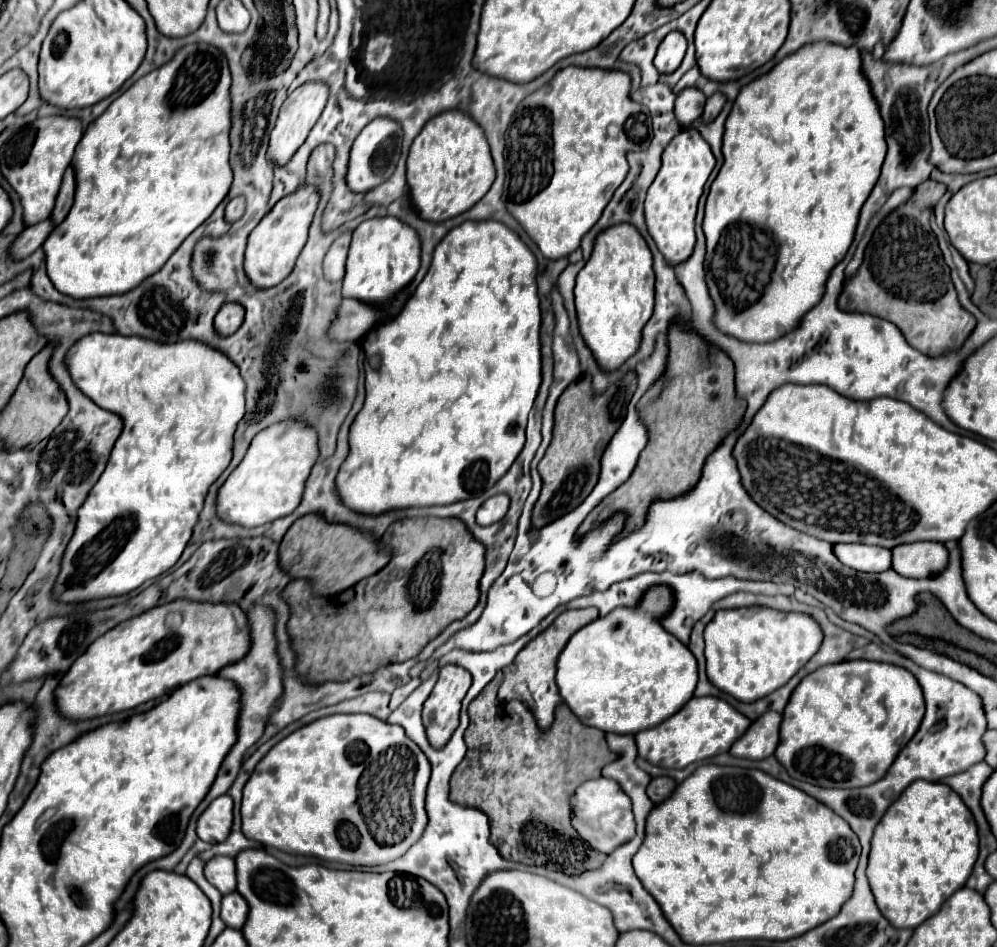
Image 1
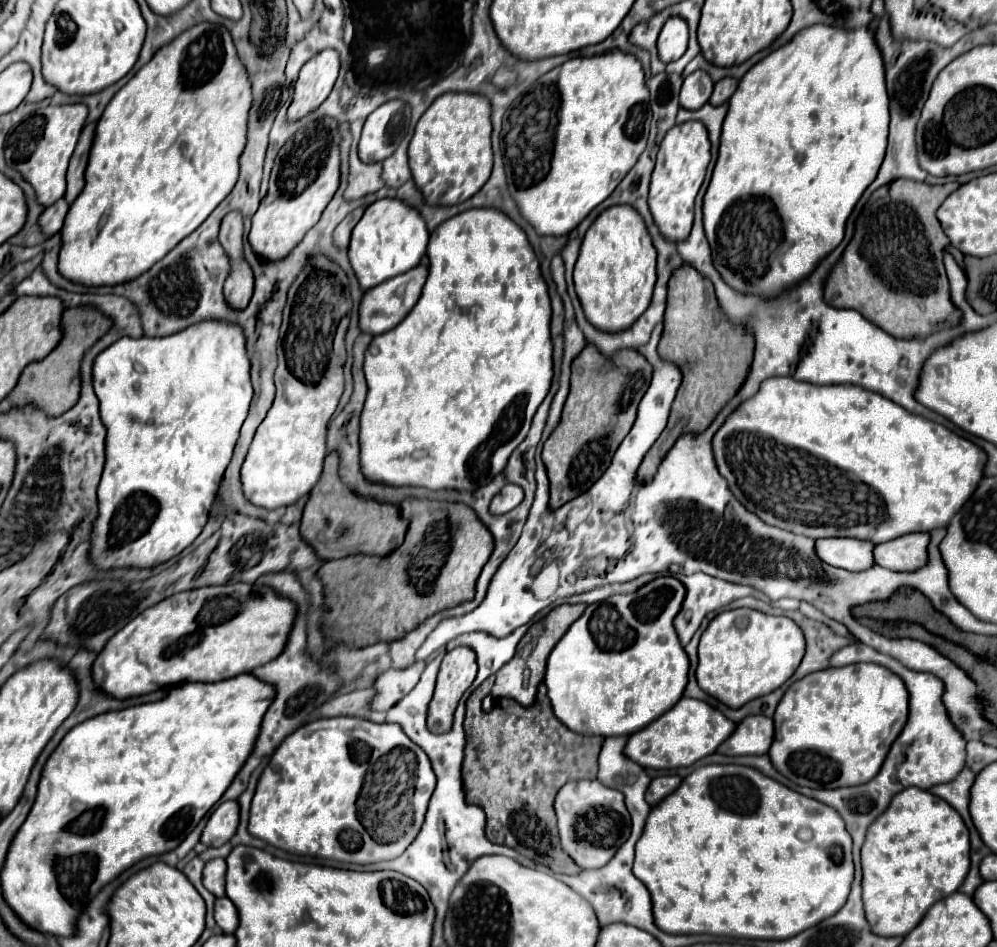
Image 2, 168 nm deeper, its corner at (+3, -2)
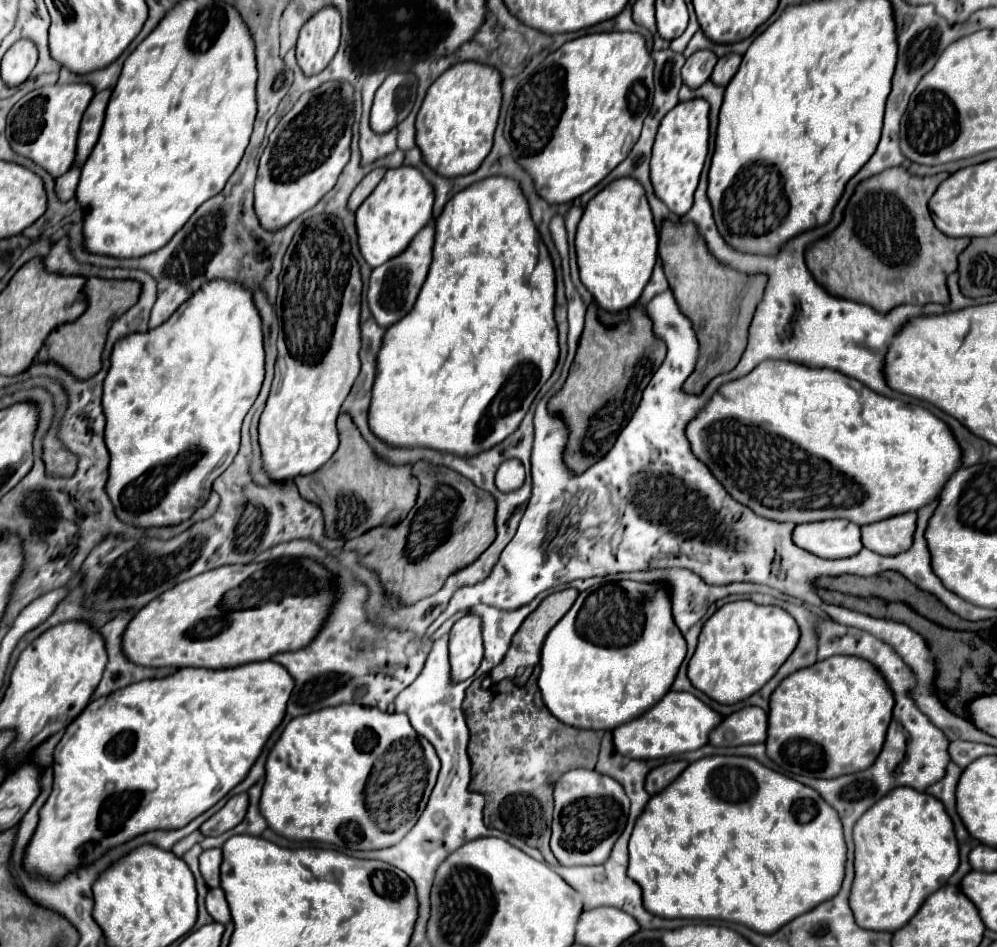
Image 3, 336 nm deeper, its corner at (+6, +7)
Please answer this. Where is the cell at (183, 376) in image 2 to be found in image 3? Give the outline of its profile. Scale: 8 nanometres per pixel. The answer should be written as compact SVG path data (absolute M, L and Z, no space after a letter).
M216 280L212 284L204 284L188 304L182 304L180 310L176 310L176 316L168 320L168 324L162 324L160 328L148 330L148 332L134 332L124 338L120 338L112 352L110 352L110 370L104 378L104 394L102 394L102 410L106 416L106 446L110 452L110 468L108 468L108 482L106 482L106 494L110 502L114 504L114 514L118 520L132 524L132 526L176 526L184 520L190 520L190 516L204 506L212 492L212 482L232 464L238 446L240 446L240 426L254 404L260 386L264 380L264 346L262 346L262 328L260 328L260 316L256 312L256 306L252 302L252 294L244 292L240 284L226 284L226 280Z

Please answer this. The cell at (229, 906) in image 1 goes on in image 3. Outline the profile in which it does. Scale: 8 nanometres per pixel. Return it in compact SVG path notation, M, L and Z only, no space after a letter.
M210 888L208 890L206 910L220 924L228 924L232 920L230 918L230 908L228 908L228 902L226 902L226 896L224 896L224 890L222 888Z

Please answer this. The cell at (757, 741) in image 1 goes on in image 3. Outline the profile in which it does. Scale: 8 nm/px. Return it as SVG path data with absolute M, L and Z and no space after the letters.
M746 706L726 716L710 734L712 746L742 746L766 740L768 714L758 706Z

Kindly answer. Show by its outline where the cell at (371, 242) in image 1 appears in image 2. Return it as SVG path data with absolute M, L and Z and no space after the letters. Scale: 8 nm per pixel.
M379 199L373 205L369 205L361 217L361 221L355 225L349 245L349 259L357 273L361 289L377 287L379 283L401 275L415 265L419 265L421 257L427 251L429 231L425 225L425 219L417 209L407 205L401 199Z

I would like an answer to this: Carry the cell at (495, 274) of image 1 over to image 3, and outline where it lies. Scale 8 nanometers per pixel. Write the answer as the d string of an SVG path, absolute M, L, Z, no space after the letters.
M492 176L482 182L468 186L458 192L436 218L436 242L434 242L434 260L428 272L428 278L418 294L414 308L396 324L392 324L376 356L376 380L372 386L372 400L368 408L368 426L376 438L392 448L430 448L442 454L456 454L462 458L478 456L504 438L508 438L526 416L534 396L540 392L544 382L550 378L558 362L558 330L554 322L554 266L548 256L544 242L540 240L534 222L528 212L528 202L522 196L518 184L512 178Z

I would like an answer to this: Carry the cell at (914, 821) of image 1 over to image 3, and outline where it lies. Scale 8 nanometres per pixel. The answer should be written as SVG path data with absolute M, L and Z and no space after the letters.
M898 786L878 800L854 828L856 878L850 908L856 924L868 930L900 930L922 902L948 882L960 862L952 818L944 804L926 792Z

